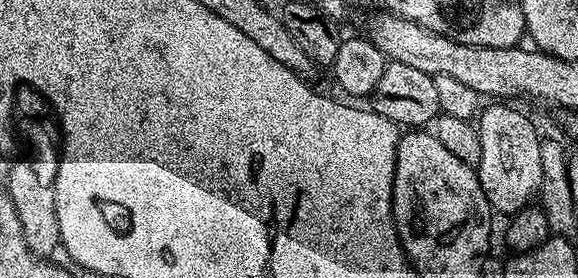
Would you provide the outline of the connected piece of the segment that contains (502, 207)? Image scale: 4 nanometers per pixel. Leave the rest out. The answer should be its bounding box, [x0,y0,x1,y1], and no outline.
[478,104,542,216]

